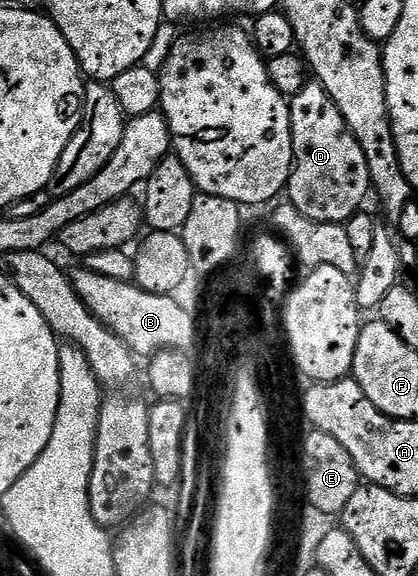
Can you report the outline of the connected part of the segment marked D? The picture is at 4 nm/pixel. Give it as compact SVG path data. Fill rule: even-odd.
M318 82L304 83L302 90L295 96L290 97L289 103L291 106L291 137L293 138L293 158L295 161L291 167L291 177L287 179L285 196L288 196L290 206L296 207L301 214L313 222L346 225L347 221L362 209L359 207L362 206L367 192L369 196L369 193L372 191L373 187L369 178L369 162L365 162L365 154L361 151L361 146L357 146L357 138L353 138L349 126L345 126L345 118L341 118L341 110L337 110L337 102L333 102L333 98L329 98L329 94L323 84Z

